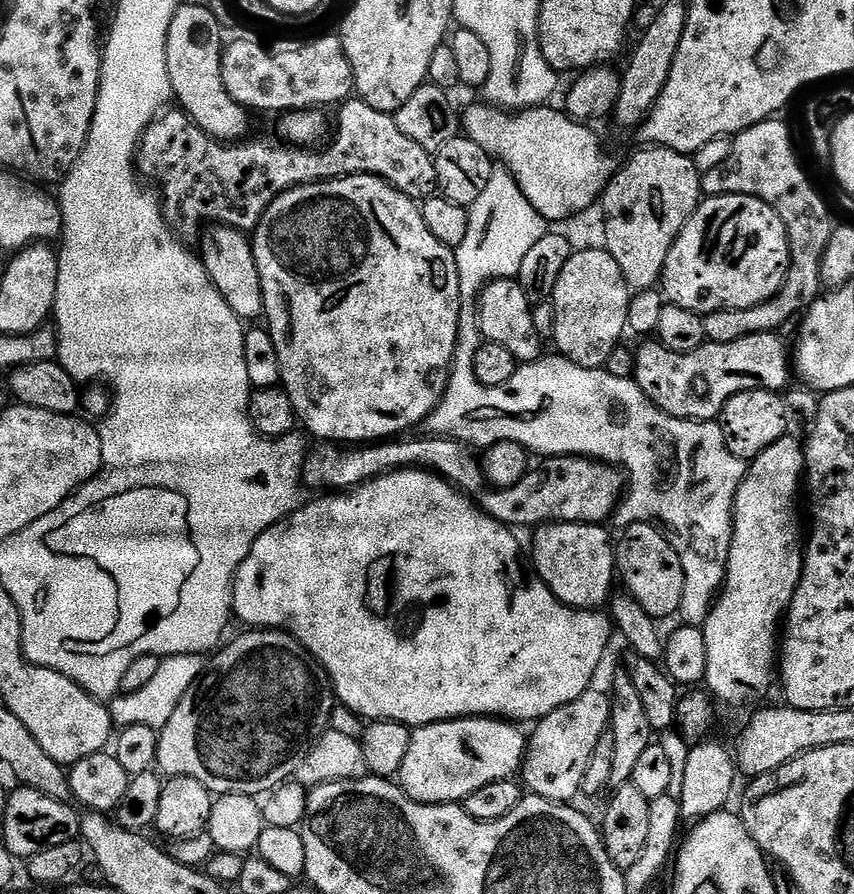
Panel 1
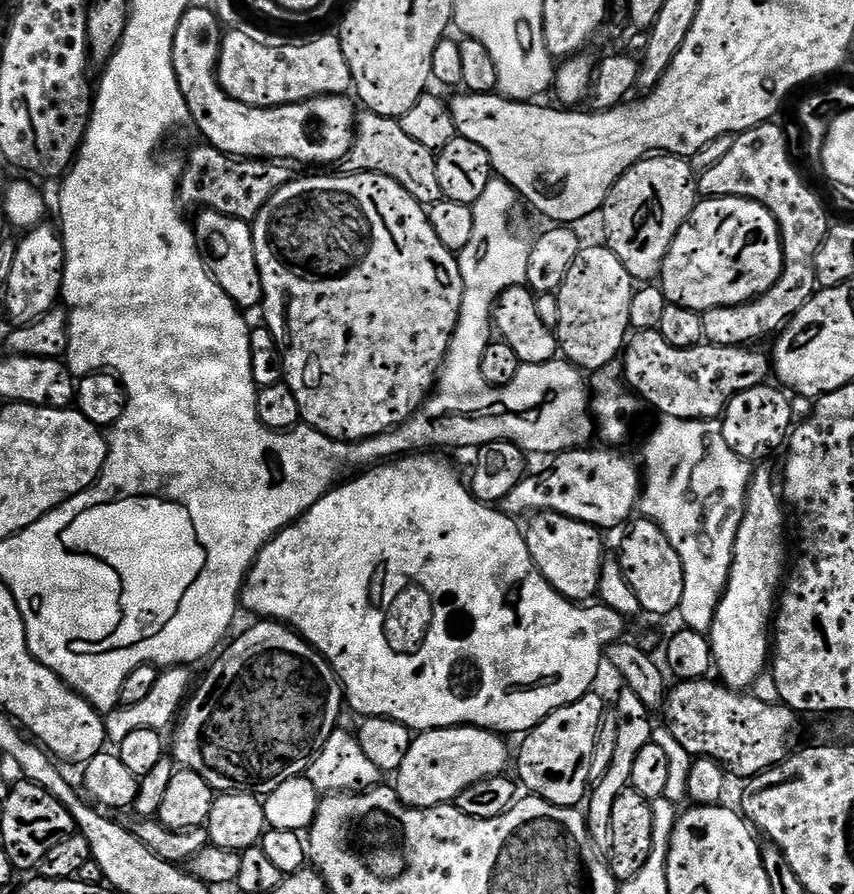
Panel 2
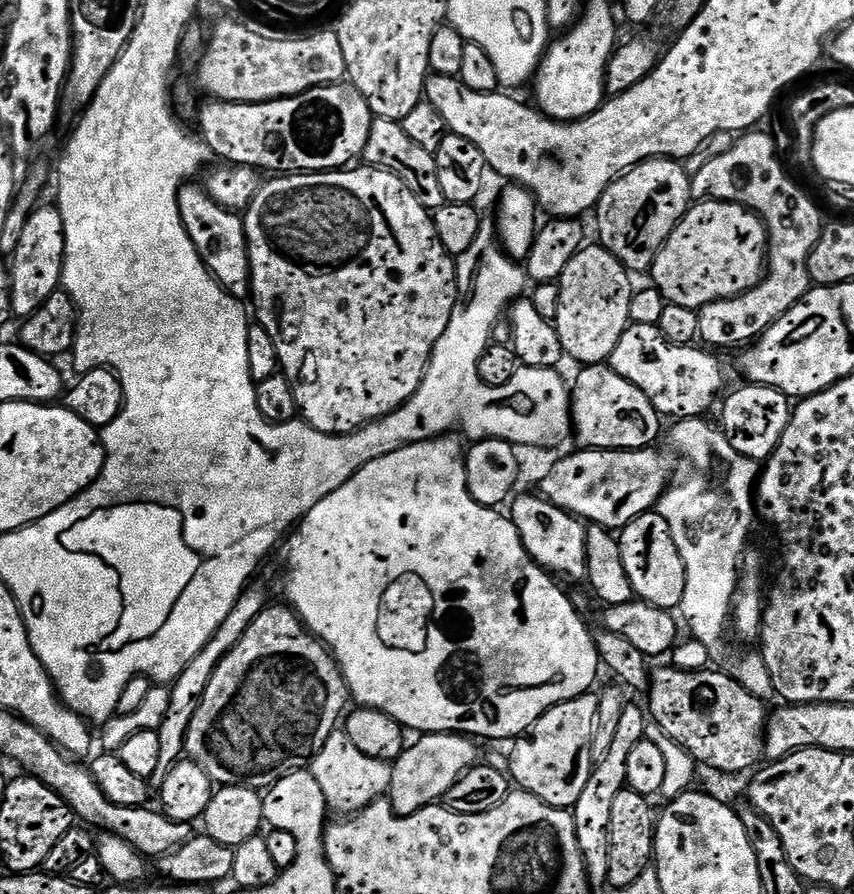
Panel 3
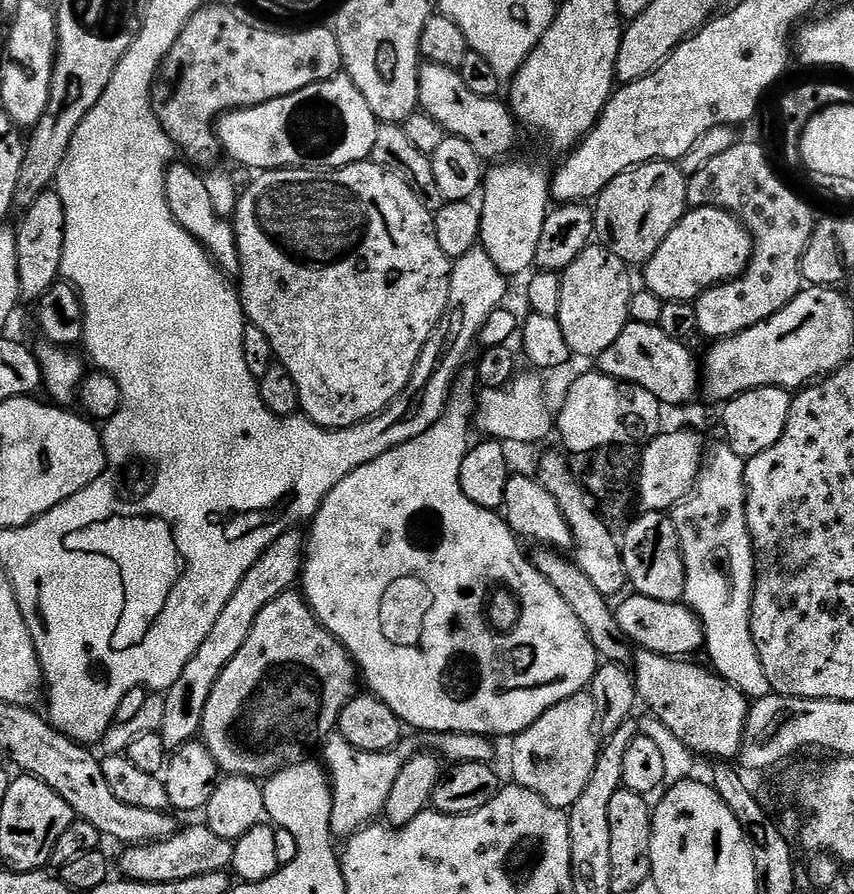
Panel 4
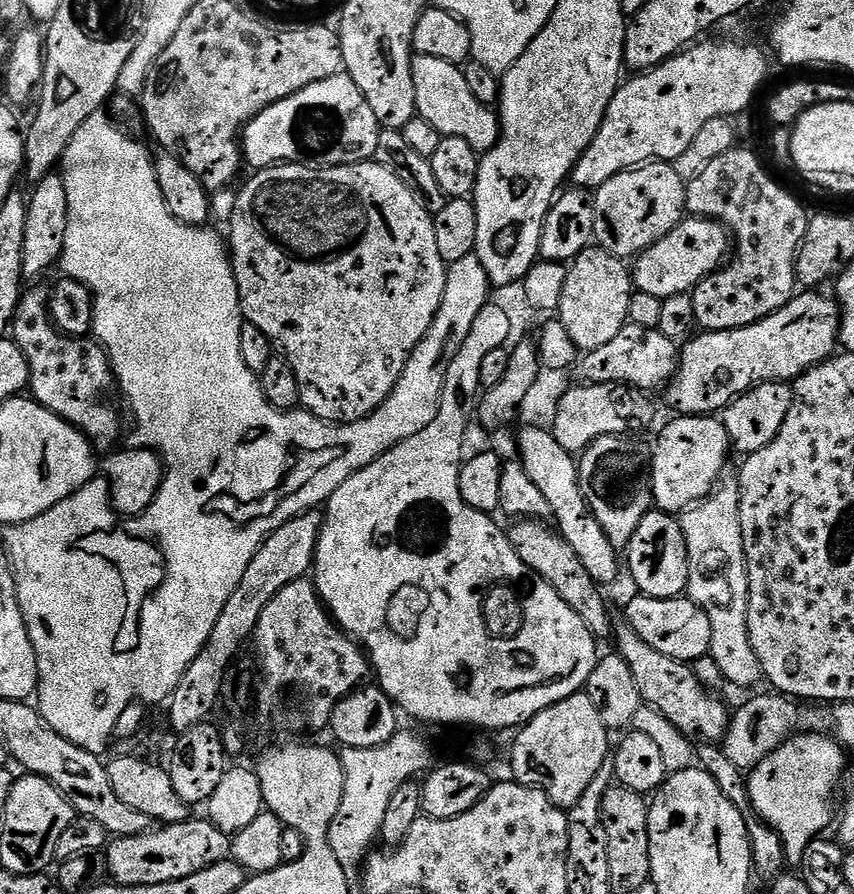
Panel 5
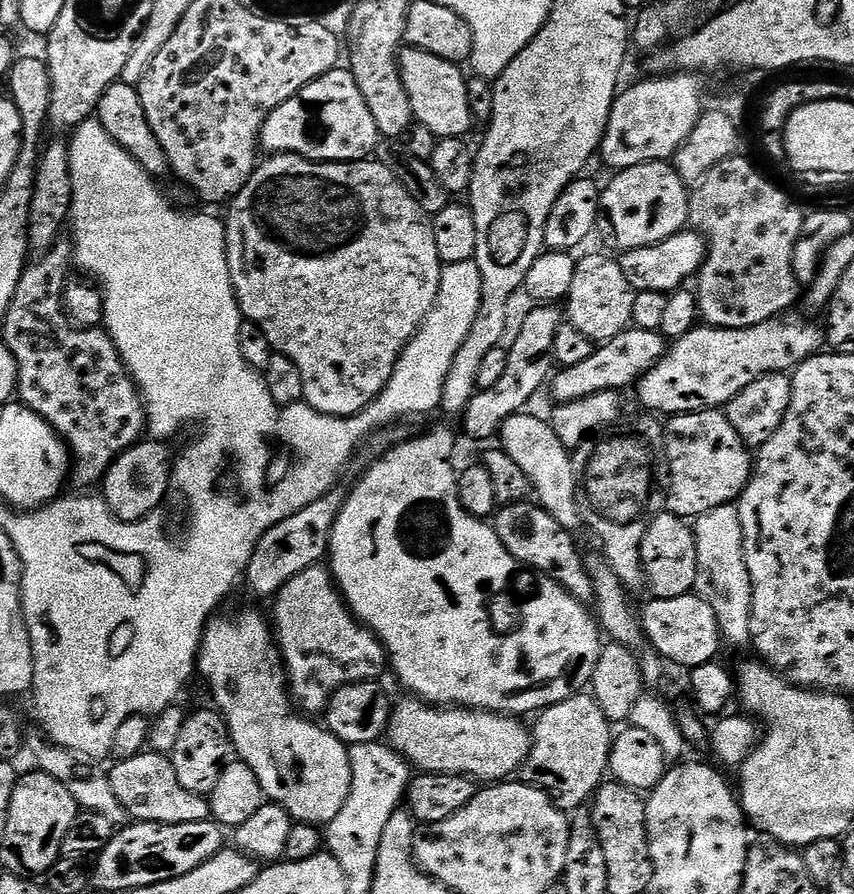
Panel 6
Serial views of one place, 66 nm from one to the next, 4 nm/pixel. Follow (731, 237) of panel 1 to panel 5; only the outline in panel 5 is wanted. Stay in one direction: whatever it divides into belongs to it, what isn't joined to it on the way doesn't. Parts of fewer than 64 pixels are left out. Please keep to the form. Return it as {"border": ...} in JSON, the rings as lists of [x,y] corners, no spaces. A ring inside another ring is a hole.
{"border":[[[685,218],[670,230],[670,234],[666,234],[666,238],[654,242],[654,246],[635,257],[630,268],[632,283],[635,291],[652,294],[660,300],[683,292],[691,293],[703,280],[717,272],[729,256],[730,233],[724,225],[716,220]]]}

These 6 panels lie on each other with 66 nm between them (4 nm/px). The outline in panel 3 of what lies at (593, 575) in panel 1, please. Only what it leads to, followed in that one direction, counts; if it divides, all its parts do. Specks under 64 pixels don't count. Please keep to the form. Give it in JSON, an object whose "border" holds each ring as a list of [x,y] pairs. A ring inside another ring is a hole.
{"border":[[[539,494],[517,495],[511,501],[511,508],[510,519],[518,530],[525,550],[545,572],[555,574],[557,577],[565,576],[568,580],[587,581],[586,538],[588,537],[588,528],[585,521],[578,516],[573,516],[571,512],[554,506]]]}

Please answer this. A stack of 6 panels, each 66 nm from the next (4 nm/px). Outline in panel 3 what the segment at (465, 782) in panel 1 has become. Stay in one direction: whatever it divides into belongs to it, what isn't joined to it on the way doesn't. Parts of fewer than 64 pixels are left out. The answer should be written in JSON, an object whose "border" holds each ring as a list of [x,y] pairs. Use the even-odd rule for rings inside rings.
{"border":[[[433,732],[419,737],[417,744],[409,743],[404,753],[392,764],[390,790],[386,799],[400,816],[409,816],[431,804],[443,801],[464,772],[475,768],[481,759],[477,741],[454,732]]]}

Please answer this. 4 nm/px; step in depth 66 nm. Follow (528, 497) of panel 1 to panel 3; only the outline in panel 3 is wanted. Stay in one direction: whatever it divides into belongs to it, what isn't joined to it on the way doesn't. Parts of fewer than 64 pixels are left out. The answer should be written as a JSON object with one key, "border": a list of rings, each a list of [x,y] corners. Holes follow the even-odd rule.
{"border":[[[651,446],[642,449],[630,449],[628,451],[620,451],[618,449],[596,449],[585,448],[583,450],[577,450],[572,456],[568,458],[562,458],[560,462],[554,467],[545,479],[542,480],[538,487],[539,495],[543,496],[545,500],[549,500],[554,506],[564,509],[566,512],[571,512],[573,516],[580,517],[581,520],[587,522],[589,525],[597,524],[603,528],[609,530],[622,530],[626,527],[630,521],[634,518],[638,518],[644,512],[653,511],[659,505],[661,496],[668,491],[670,485],[673,483],[674,475],[672,476],[672,460],[664,452],[659,452],[659,447]]]}

